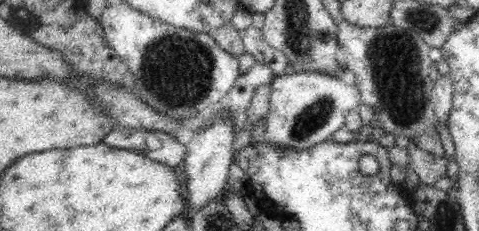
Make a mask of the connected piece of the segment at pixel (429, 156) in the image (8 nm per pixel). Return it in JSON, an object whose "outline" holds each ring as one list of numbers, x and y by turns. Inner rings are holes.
{"outline":[[409,137,408,163,418,175,421,184,435,186,439,177,447,176,447,165,449,160,445,155,437,157,428,151,419,149,414,144,415,137]]}

